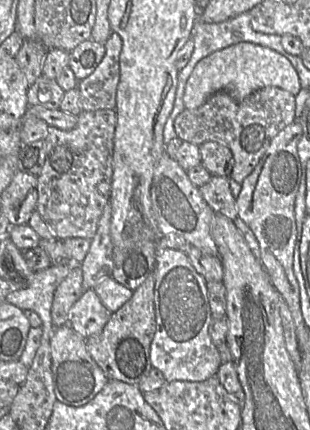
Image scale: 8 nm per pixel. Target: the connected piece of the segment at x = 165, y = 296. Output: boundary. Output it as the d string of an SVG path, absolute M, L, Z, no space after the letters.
M158 248L156 265L152 275L155 278L154 303L156 313L156 331L150 346L150 361L153 368L163 374L167 383L173 381L203 382L211 377L216 377L221 359L219 350L209 334L213 317L209 307L206 280L196 272L186 253L166 248Z

